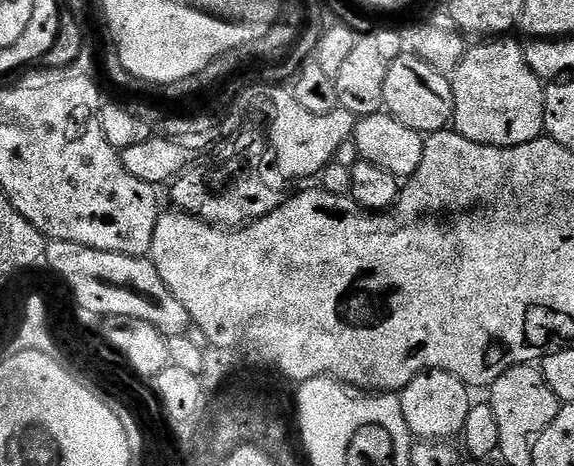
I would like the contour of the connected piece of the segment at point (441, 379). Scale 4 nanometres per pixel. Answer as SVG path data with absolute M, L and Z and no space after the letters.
M427 369L415 379L411 379L411 383L407 383L407 387L400 390L399 393L403 407L403 419L407 419L407 427L410 433L422 442L448 442L453 439L453 436L456 435L457 437L467 423L467 411L471 404L469 393L471 393L470 386L464 385L458 377L447 371Z

